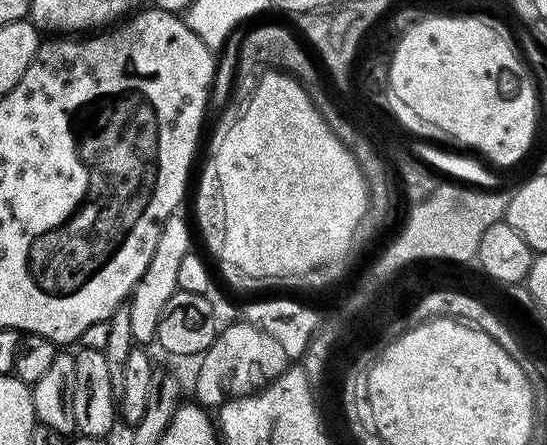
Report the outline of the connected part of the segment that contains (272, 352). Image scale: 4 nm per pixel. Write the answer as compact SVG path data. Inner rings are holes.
M245 320L231 321L199 357L194 378L195 403L208 410L218 408L234 397L247 395L254 384L264 386L273 382L285 373L291 362L291 356L280 342L262 329Z

